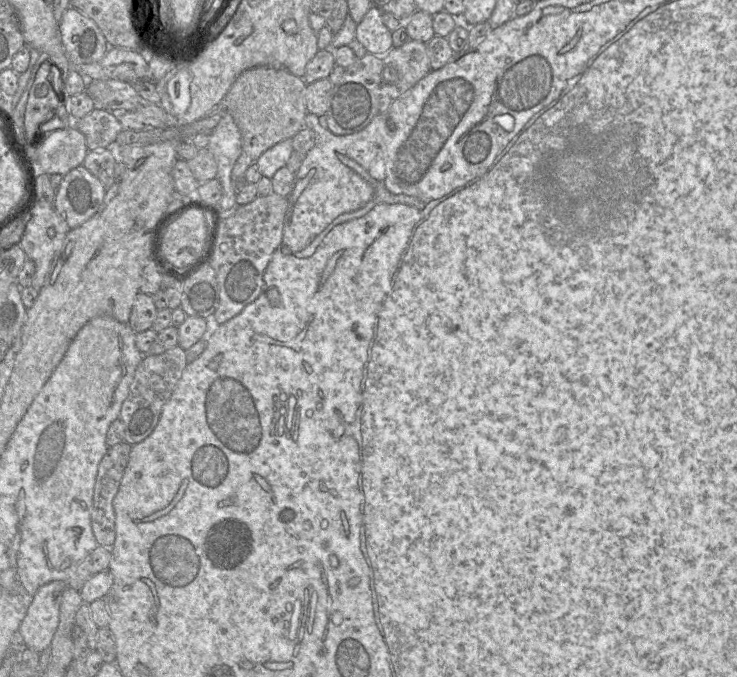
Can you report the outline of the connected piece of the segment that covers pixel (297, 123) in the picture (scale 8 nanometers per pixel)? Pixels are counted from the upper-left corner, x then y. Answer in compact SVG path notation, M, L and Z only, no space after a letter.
M256 66L247 69L236 78L221 102L224 110L232 116L242 138L242 151L232 170L233 181L245 176L246 170L252 164L257 164L258 158L266 150L285 139L292 139L300 130L305 128L305 117L308 113L306 87L307 83L302 77L295 76L283 68L268 66Z

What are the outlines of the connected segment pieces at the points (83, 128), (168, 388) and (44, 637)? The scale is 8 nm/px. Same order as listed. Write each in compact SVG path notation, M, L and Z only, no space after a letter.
M101 107L94 109L75 121L75 127L84 135L88 150L113 148L119 132L123 129L117 113Z
M178 345L164 353L143 357L135 372L128 396L120 410L119 418L124 424L125 442L131 446L135 445L153 432L163 407L169 400L187 364L185 350Z
M55 580L41 586L18 629L27 648L39 653L50 647L59 624L62 594L67 584Z

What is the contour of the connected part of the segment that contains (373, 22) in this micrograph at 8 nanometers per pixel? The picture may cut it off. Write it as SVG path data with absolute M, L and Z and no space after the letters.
M371 7L357 25L356 39L369 54L384 55L394 47L392 32L383 23L382 12L375 7Z

